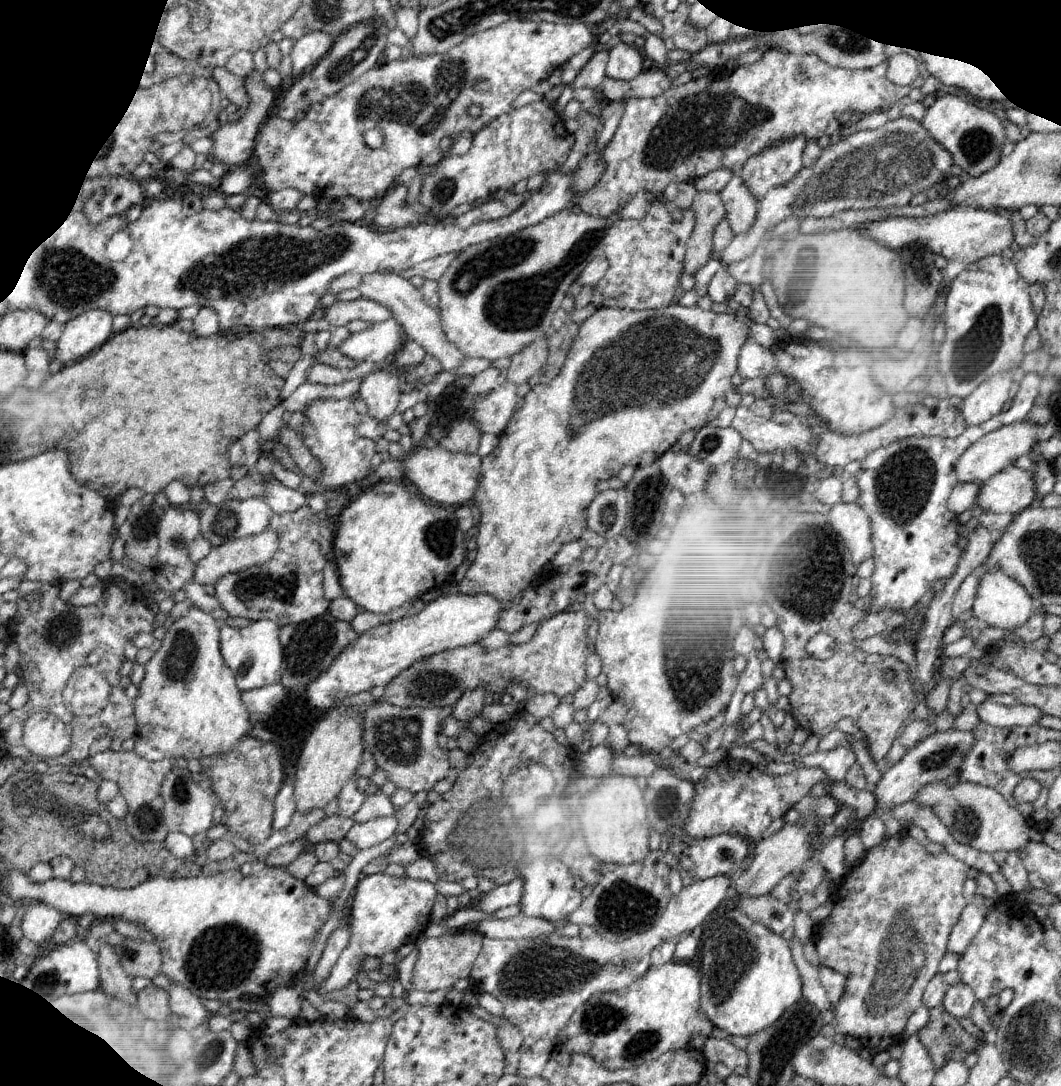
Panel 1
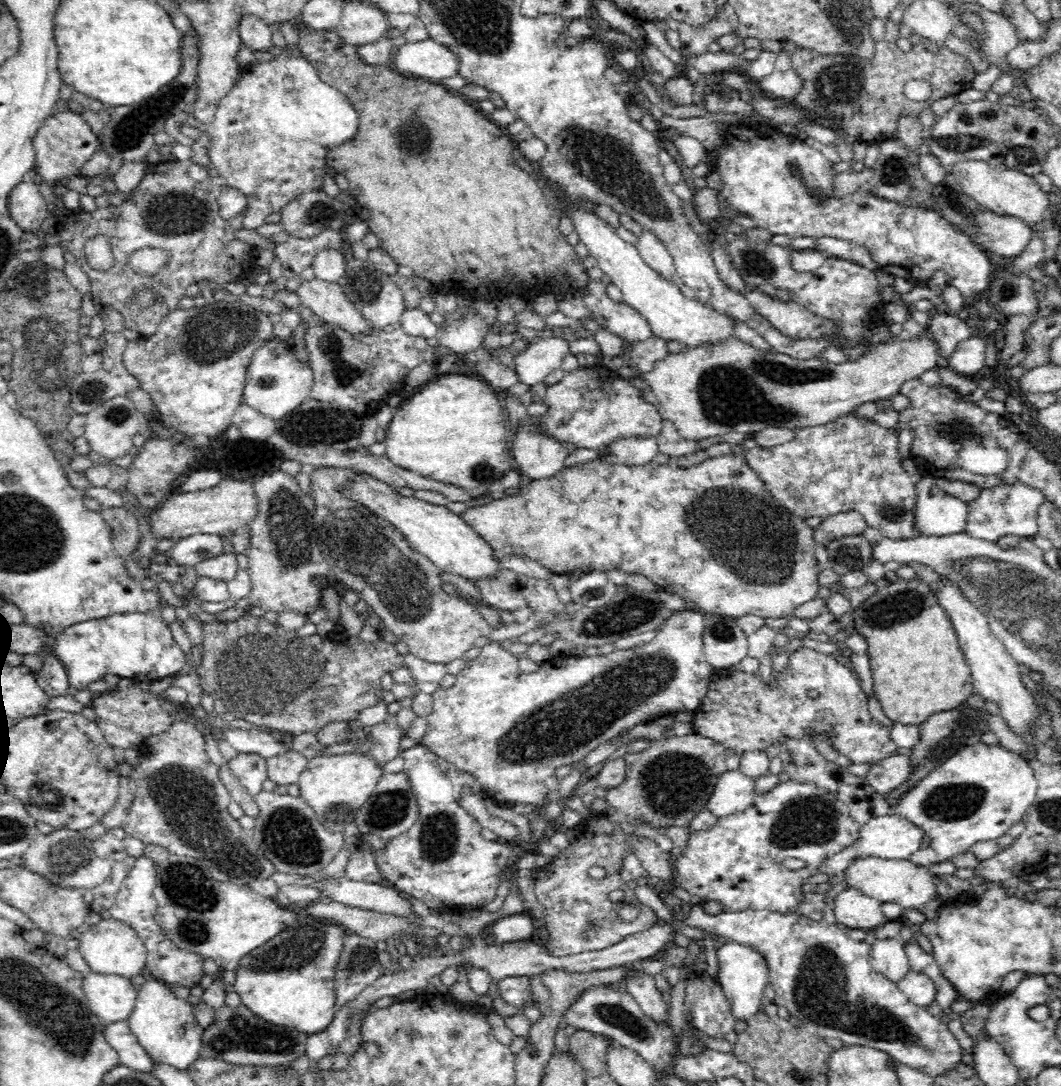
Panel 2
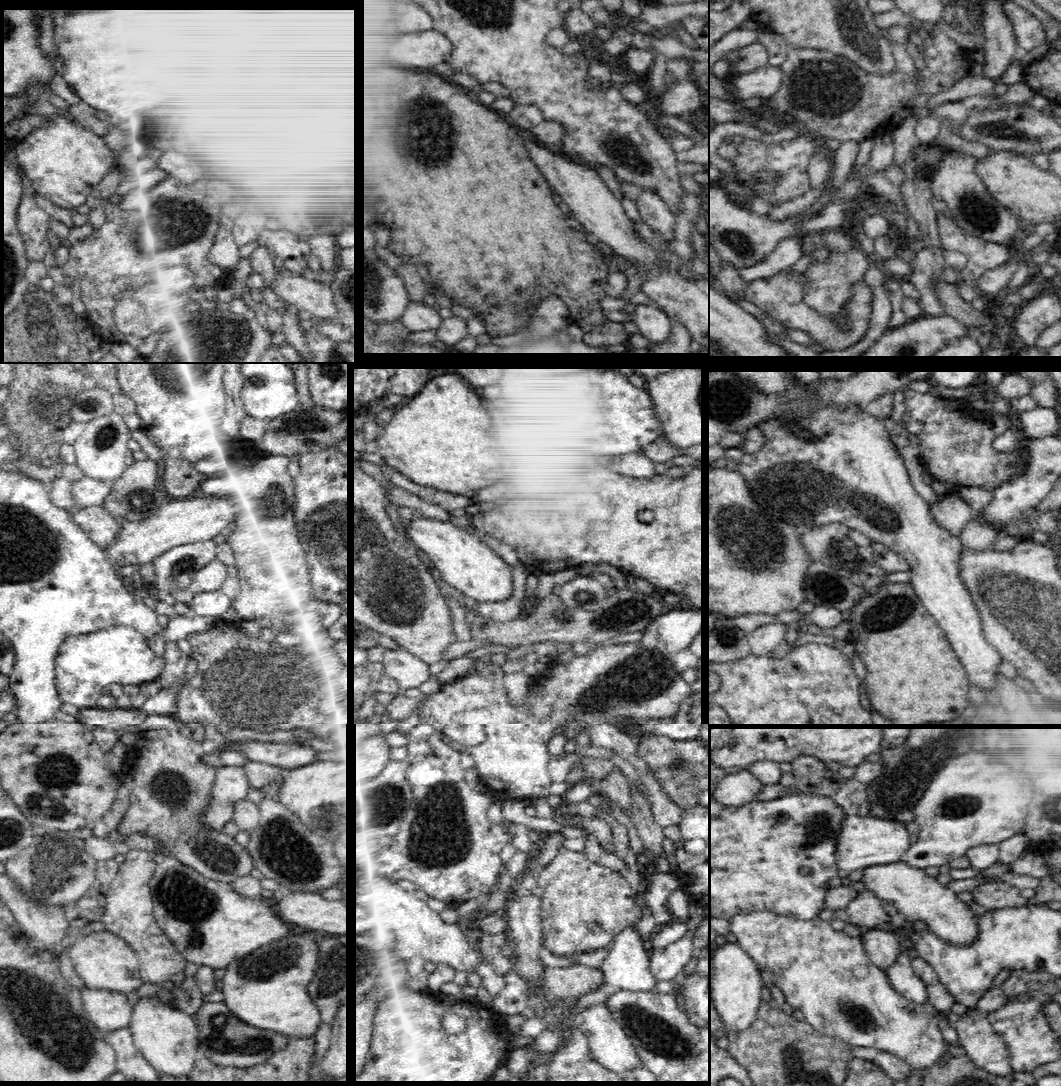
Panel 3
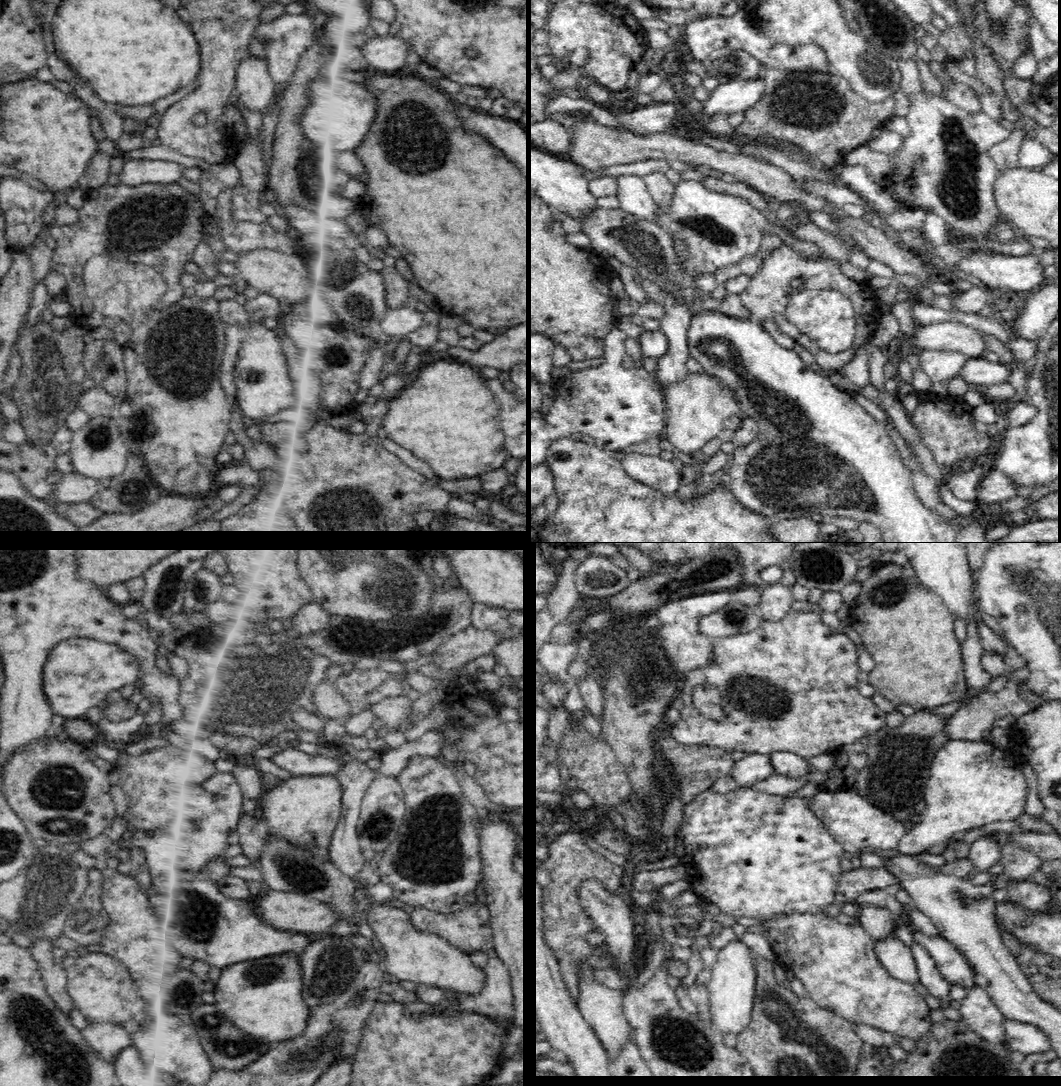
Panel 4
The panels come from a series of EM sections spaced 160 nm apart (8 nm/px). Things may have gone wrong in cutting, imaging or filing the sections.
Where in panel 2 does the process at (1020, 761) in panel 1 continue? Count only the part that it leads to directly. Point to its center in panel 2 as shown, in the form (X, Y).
(632, 1071)

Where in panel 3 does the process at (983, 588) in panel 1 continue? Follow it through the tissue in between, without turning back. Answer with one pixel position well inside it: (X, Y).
(737, 989)

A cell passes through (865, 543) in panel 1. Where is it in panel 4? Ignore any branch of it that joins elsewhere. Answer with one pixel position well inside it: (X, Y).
(755, 767)

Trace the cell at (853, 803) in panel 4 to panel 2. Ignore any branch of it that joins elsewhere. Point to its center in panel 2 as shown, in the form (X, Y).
(889, 838)

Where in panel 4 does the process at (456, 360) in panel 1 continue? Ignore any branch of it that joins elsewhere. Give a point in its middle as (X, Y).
(635, 199)

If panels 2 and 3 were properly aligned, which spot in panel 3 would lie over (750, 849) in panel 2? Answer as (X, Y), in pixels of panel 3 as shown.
(752, 848)

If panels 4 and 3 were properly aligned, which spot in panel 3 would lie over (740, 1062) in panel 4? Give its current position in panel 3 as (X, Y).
(735, 1078)

